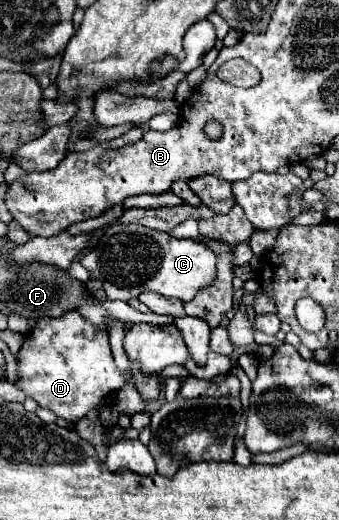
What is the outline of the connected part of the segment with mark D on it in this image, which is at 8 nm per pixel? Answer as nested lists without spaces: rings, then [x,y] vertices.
[[[77,311],[65,313],[63,317],[41,317],[37,321],[37,327],[27,333],[25,343],[19,351],[19,373],[21,373],[21,381],[17,383],[23,393],[27,397],[33,397],[41,407],[53,411],[57,417],[67,419],[67,421],[79,421],[81,417],[85,417],[85,413],[93,407],[101,407],[103,405],[103,397],[111,391],[121,389],[125,383],[135,383],[137,391],[143,395],[143,399],[157,399],[159,397],[159,377],[157,375],[147,375],[147,373],[139,373],[139,369],[135,369],[135,365],[131,365],[131,373],[123,375],[115,363],[113,363],[113,355],[109,349],[109,335],[101,329],[97,329],[95,325],[91,325],[89,321],[85,321],[81,315],[77,315]]]

